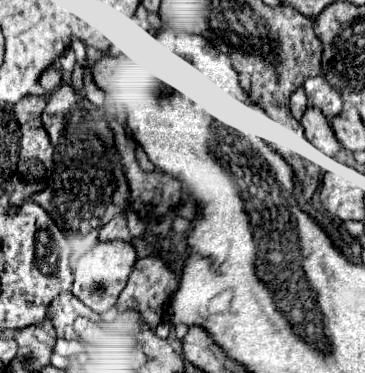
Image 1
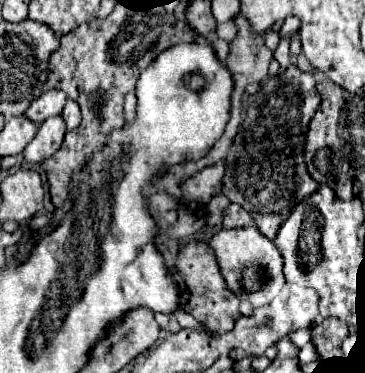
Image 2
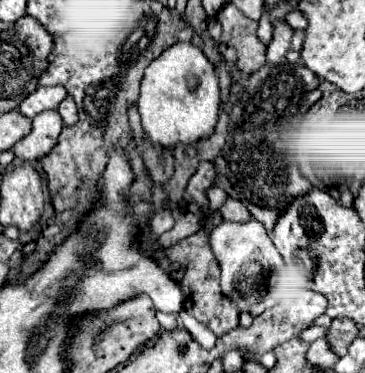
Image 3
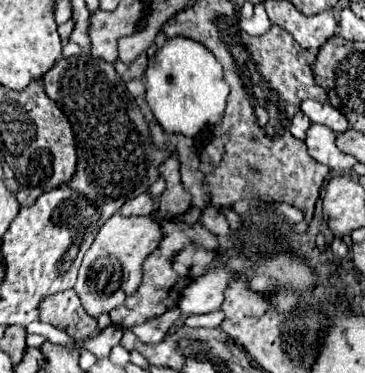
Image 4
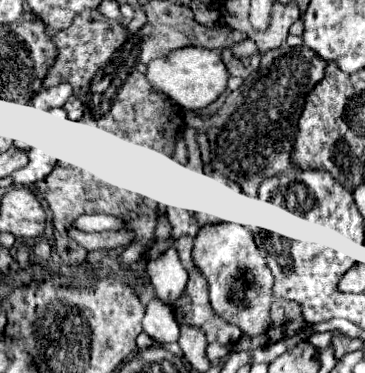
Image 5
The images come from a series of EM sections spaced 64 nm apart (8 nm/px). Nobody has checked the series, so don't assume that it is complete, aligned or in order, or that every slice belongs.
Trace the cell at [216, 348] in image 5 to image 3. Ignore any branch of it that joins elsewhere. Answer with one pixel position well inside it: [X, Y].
[204, 337]

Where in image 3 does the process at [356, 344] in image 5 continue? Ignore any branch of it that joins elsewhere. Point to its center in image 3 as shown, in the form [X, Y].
[343, 330]

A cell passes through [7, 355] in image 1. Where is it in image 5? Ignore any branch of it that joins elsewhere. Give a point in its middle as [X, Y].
[343, 369]

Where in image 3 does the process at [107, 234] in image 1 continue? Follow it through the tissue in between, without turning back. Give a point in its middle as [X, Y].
[232, 210]

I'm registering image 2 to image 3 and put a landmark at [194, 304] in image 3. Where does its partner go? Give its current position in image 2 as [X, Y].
[193, 302]

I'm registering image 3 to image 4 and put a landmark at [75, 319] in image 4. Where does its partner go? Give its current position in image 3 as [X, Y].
[280, 317]

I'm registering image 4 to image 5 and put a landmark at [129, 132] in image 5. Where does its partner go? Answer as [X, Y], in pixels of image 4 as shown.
[245, 159]

